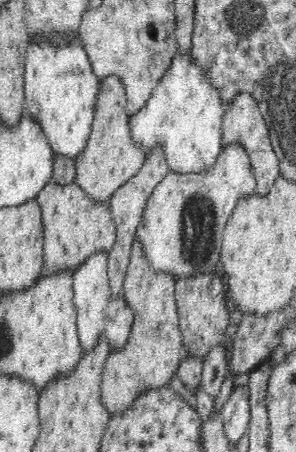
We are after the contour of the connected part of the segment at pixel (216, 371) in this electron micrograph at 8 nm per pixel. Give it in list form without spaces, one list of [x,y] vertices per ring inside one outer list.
[[[215,345],[204,358],[200,386],[213,399],[219,395],[219,389],[221,389],[223,380],[230,370],[228,363],[229,351],[221,348],[220,345]]]

